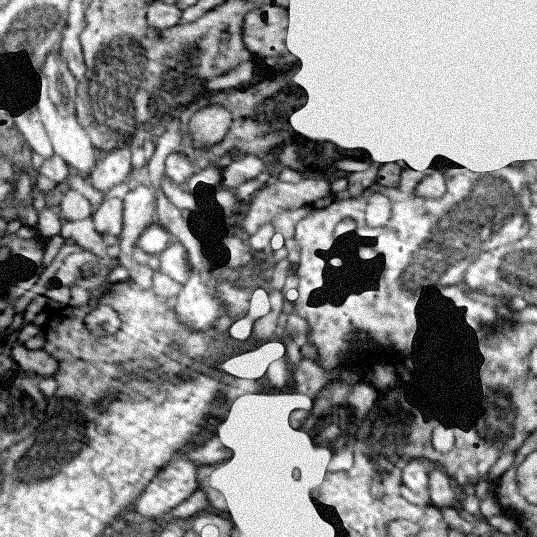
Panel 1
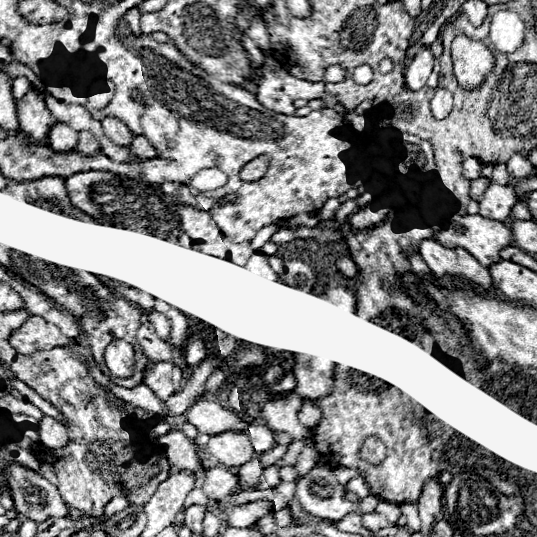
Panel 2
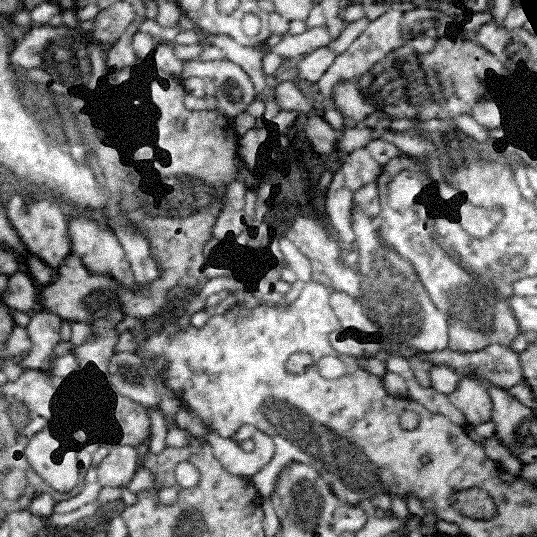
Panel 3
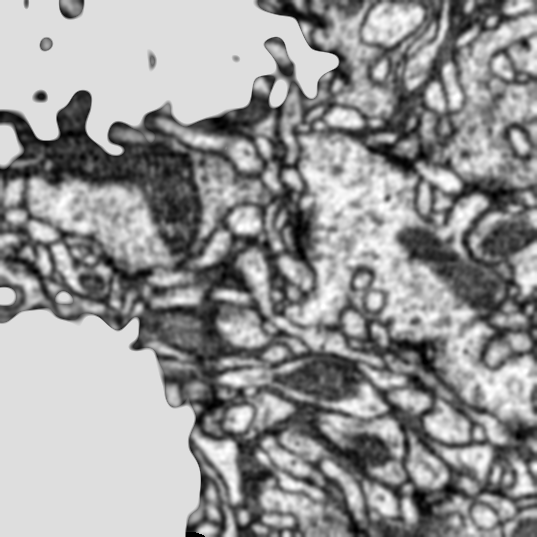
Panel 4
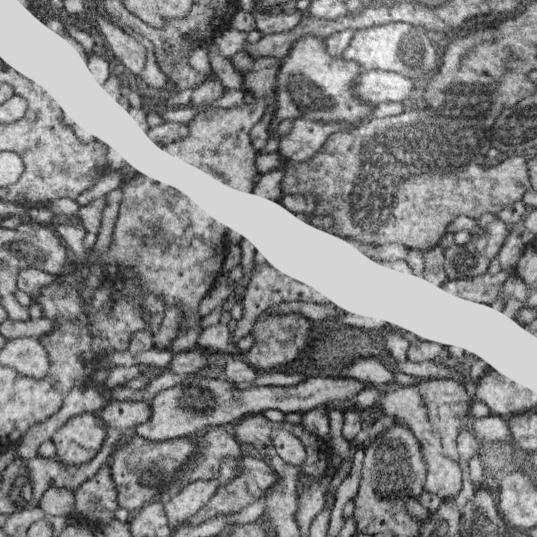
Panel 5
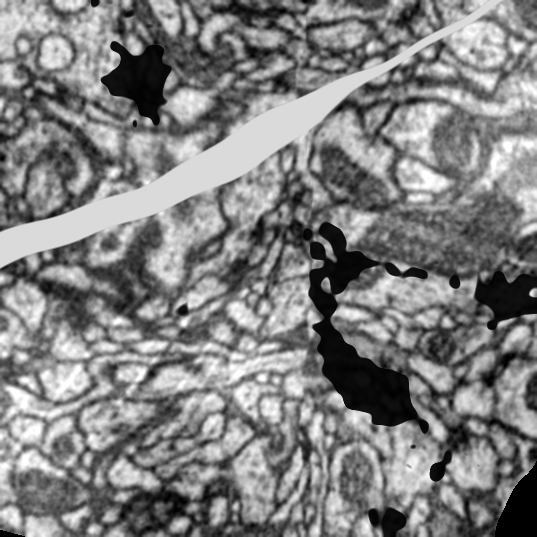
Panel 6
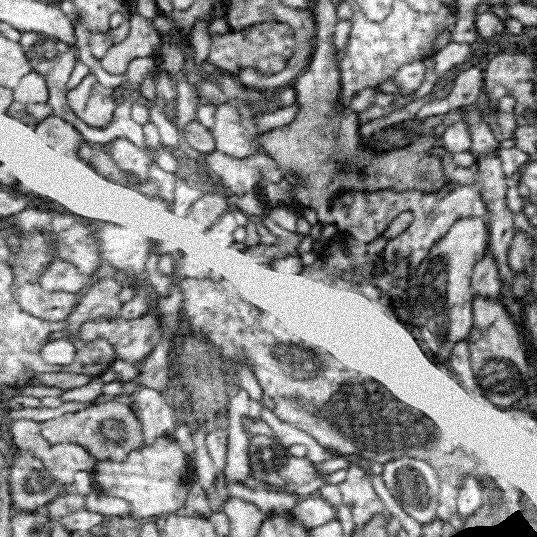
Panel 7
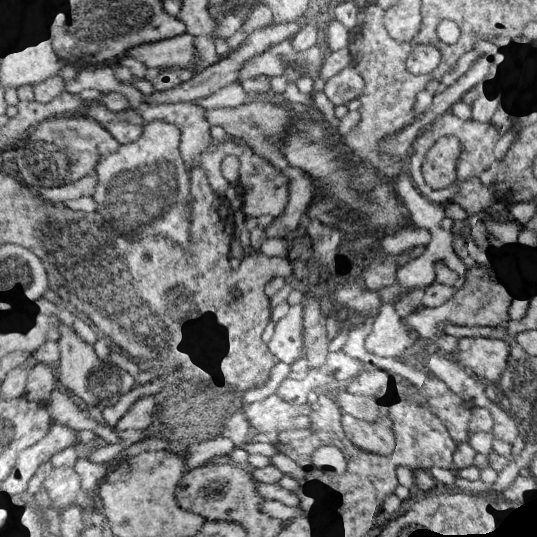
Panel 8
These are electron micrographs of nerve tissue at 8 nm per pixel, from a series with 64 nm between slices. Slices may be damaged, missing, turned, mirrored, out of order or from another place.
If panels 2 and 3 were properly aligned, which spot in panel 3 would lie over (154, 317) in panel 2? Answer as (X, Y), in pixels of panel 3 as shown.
(361, 230)

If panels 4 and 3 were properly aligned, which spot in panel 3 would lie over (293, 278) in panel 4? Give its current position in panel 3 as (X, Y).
(279, 295)

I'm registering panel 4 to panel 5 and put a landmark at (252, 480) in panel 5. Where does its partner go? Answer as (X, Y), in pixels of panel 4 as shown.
(277, 449)

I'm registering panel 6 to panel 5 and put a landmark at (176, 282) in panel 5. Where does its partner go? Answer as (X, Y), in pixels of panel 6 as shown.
(211, 261)

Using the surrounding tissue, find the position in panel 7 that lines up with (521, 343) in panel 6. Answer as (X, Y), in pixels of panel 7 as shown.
(315, 522)

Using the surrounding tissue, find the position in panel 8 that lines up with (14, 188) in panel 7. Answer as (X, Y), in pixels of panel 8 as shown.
(467, 371)

